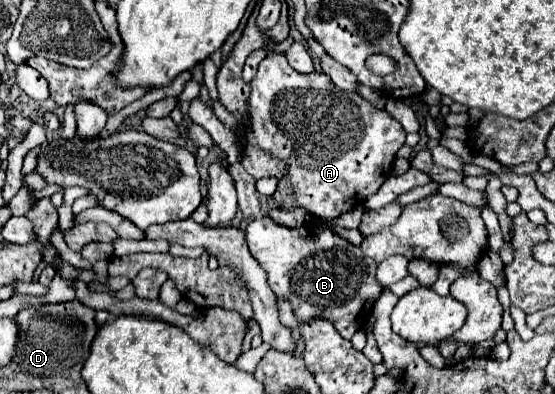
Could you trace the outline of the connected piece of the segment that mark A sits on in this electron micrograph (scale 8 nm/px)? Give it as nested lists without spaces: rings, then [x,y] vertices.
[[[266,45],[264,51],[266,59],[260,63],[256,77],[250,83],[252,91],[240,143],[242,147],[256,145],[272,157],[282,157],[288,163],[286,173],[280,177],[278,189],[272,195],[280,209],[304,209],[316,219],[336,219],[356,205],[362,205],[362,201],[382,187],[392,173],[396,151],[404,145],[406,133],[402,125],[386,111],[378,111],[356,93],[342,93],[342,89],[338,89],[324,73],[314,71],[302,75],[288,65],[284,53],[274,51],[270,45]]]

